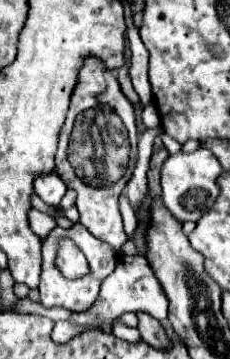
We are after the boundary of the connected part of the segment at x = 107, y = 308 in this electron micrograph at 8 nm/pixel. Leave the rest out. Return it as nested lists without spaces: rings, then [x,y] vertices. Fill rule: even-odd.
[[[119,256],[119,264],[113,270],[113,274],[109,274],[103,284],[101,284],[101,296],[97,298],[97,302],[93,304],[91,310],[87,312],[79,312],[73,316],[73,324],[101,324],[105,332],[111,332],[109,322],[125,312],[147,312],[157,320],[165,320],[167,318],[167,298],[163,294],[161,288],[147,288],[143,292],[143,286],[159,286],[159,280],[155,278],[149,262],[143,256]]]

